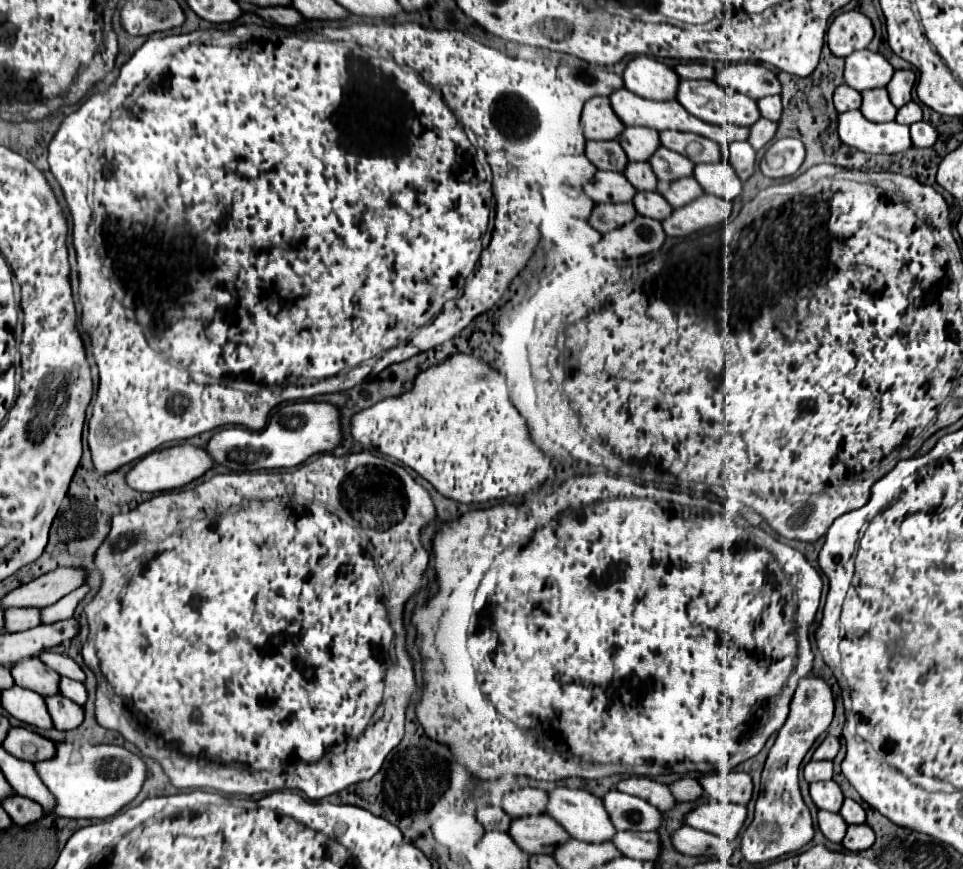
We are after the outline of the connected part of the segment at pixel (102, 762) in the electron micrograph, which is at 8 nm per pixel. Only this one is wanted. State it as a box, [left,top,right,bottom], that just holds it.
[34,742,146,818]

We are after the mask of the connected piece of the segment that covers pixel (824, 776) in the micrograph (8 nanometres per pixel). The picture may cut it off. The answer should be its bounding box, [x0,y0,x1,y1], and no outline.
[804,760,832,782]

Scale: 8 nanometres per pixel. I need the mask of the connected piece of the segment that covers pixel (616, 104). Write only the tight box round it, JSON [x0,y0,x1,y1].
[610,88,680,130]

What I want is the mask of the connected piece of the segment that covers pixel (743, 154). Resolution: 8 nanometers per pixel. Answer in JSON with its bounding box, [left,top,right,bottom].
[728,142,756,180]

